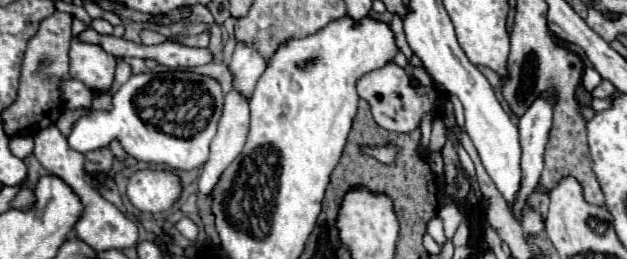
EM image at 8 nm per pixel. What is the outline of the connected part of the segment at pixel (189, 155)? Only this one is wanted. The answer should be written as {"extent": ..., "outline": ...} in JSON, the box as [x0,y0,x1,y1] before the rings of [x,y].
{"extent":[69,71,223,169],"outline":[[[167,71],[167,73],[145,73],[145,75],[131,75],[131,79],[121,85],[121,89],[113,95],[113,111],[91,111],[89,115],[81,117],[71,135],[69,145],[75,151],[87,153],[111,143],[111,139],[119,139],[123,149],[135,157],[137,161],[147,163],[163,163],[171,169],[199,169],[209,157],[209,145],[215,137],[219,115],[223,111],[223,93],[219,81],[191,73],[191,71]]]}

